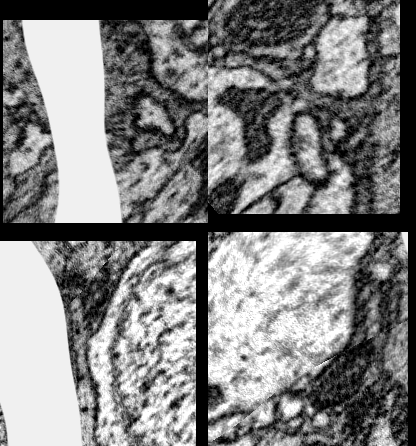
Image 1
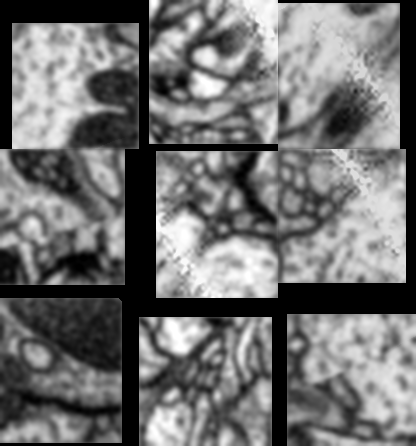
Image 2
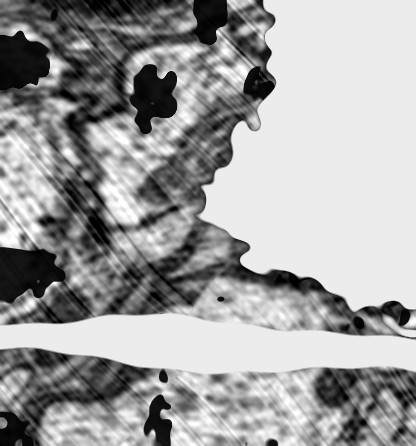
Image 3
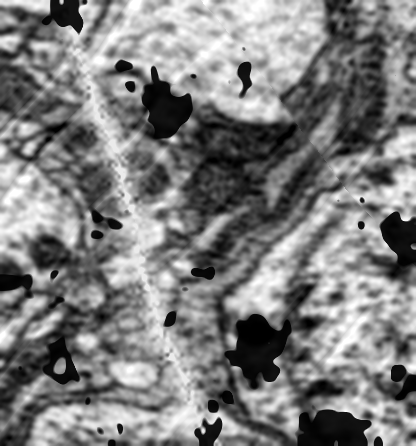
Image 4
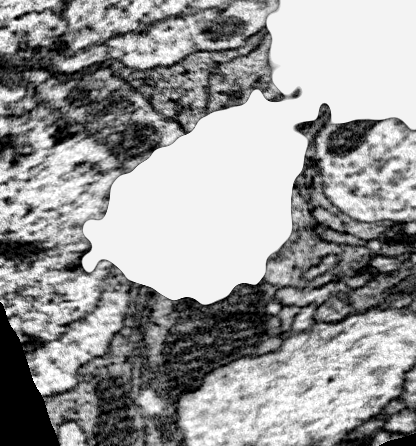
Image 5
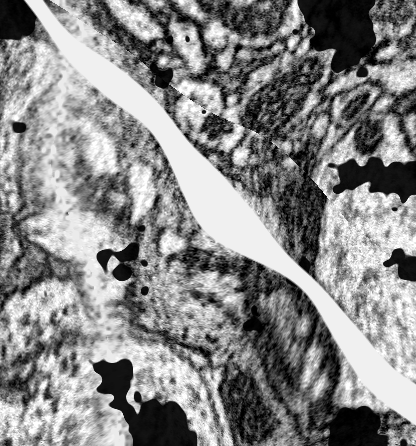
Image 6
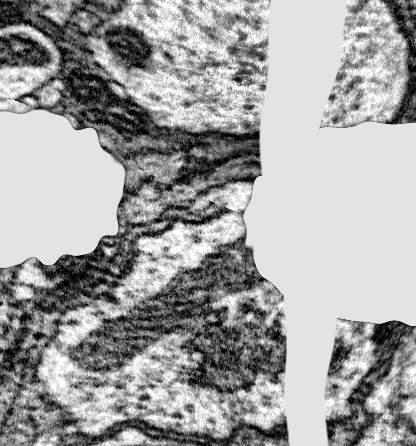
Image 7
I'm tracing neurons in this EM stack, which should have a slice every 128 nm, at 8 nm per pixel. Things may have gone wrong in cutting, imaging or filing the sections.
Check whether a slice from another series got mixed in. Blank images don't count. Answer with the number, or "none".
2

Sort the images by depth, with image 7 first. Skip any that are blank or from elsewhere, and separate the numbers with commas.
7, 3, 6, 1, 4, 5

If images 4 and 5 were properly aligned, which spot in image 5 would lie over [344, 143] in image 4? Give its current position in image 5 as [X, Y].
[98, 342]

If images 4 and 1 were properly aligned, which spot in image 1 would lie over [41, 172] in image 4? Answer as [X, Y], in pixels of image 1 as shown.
[214, 68]

